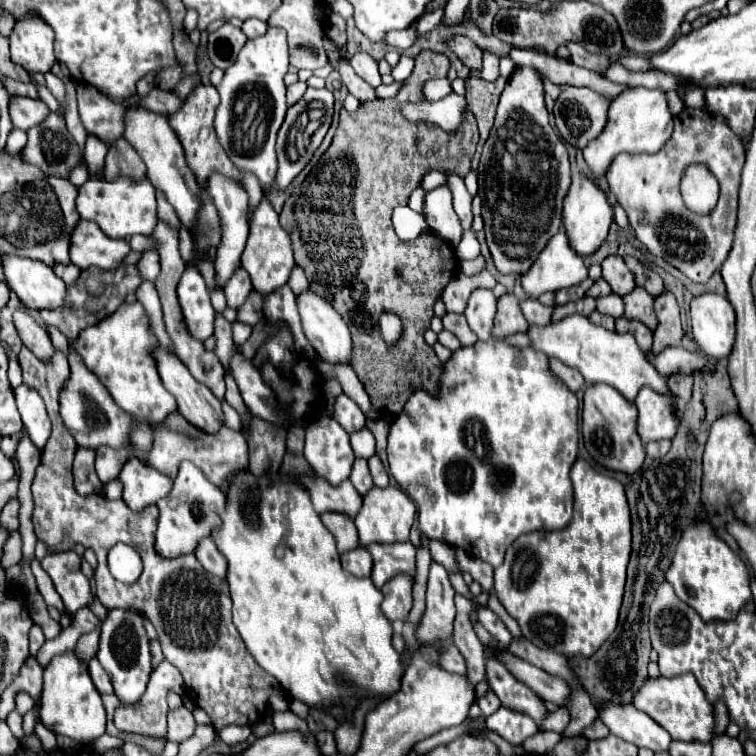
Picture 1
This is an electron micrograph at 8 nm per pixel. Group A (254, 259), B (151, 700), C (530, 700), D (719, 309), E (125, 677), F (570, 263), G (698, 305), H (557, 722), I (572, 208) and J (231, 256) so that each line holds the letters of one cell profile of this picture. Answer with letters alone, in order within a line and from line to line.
A
B
C
D G
E
F
H
I
J

